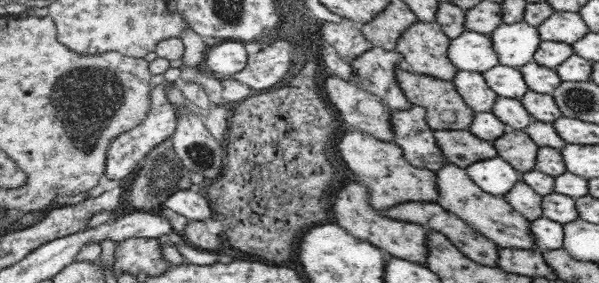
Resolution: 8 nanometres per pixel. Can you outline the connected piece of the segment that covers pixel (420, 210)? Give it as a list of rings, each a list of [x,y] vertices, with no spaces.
[[[407,202],[380,212],[383,216],[387,216],[390,219],[405,223],[415,223],[420,226],[425,226],[430,231],[442,233],[447,239],[451,240],[451,243],[453,243],[455,247],[459,248],[461,253],[464,253],[469,257],[469,259],[484,266],[498,267],[499,246],[497,246],[497,243],[492,239],[485,237],[485,235],[479,233],[479,231],[476,231],[473,227],[470,227],[470,225],[467,222],[462,221],[458,215],[441,207],[441,204],[439,203]]]

